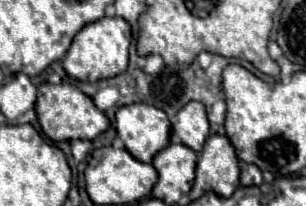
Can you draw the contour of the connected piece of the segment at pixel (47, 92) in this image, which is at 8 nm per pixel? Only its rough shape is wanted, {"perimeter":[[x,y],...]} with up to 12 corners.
{"perimeter":[[72,84],[38,86],[44,134],[94,140],[108,118]]}

